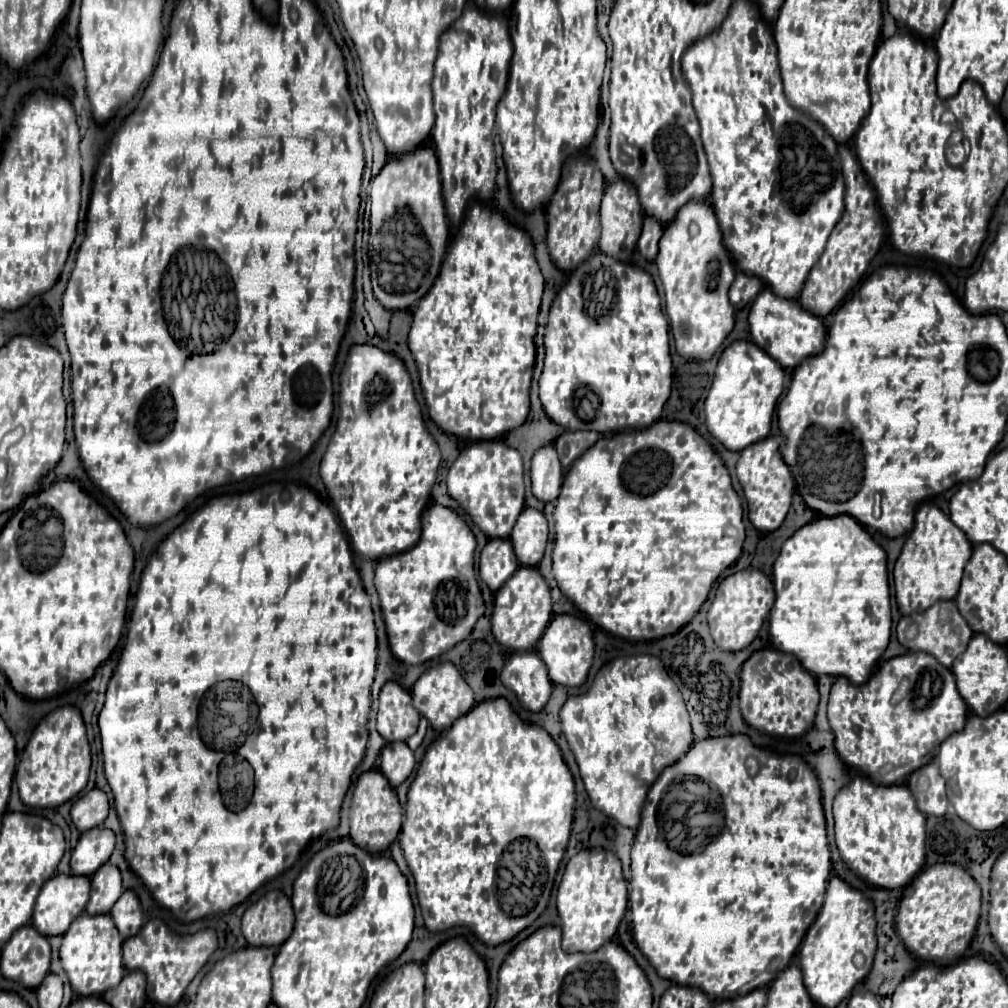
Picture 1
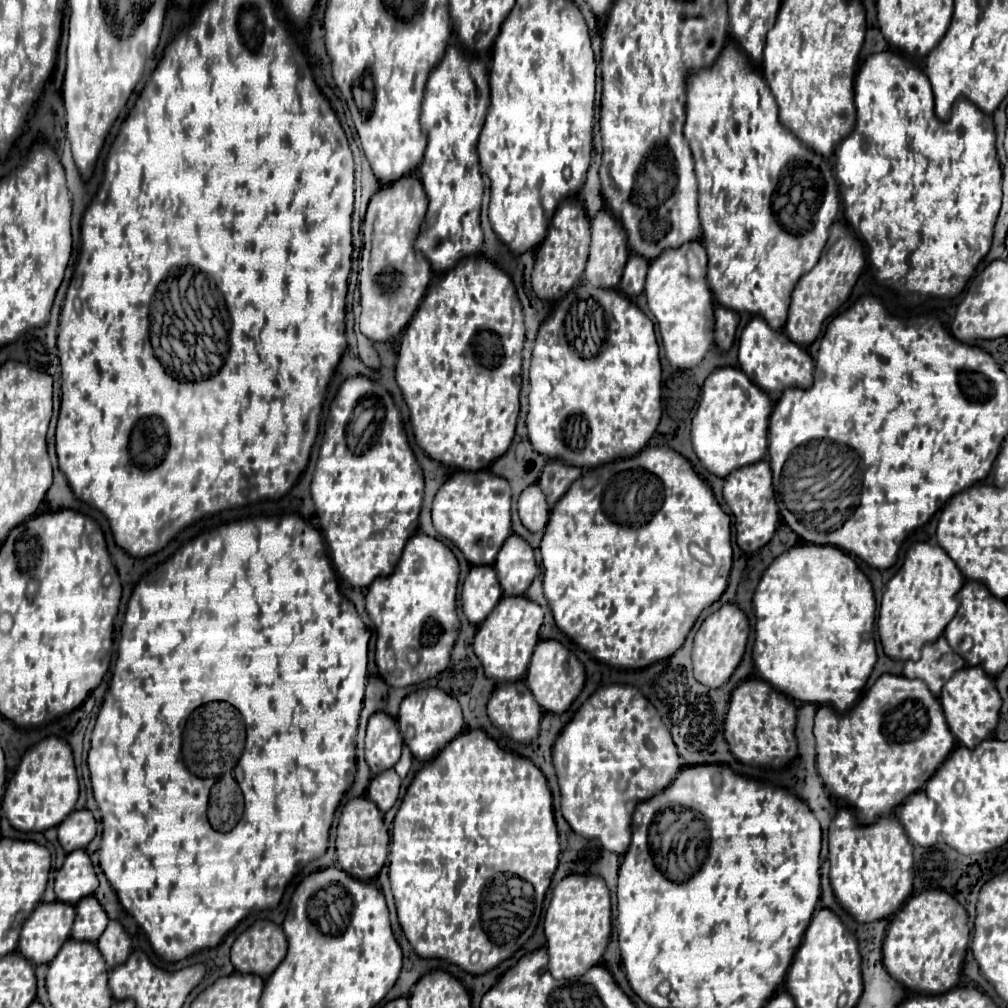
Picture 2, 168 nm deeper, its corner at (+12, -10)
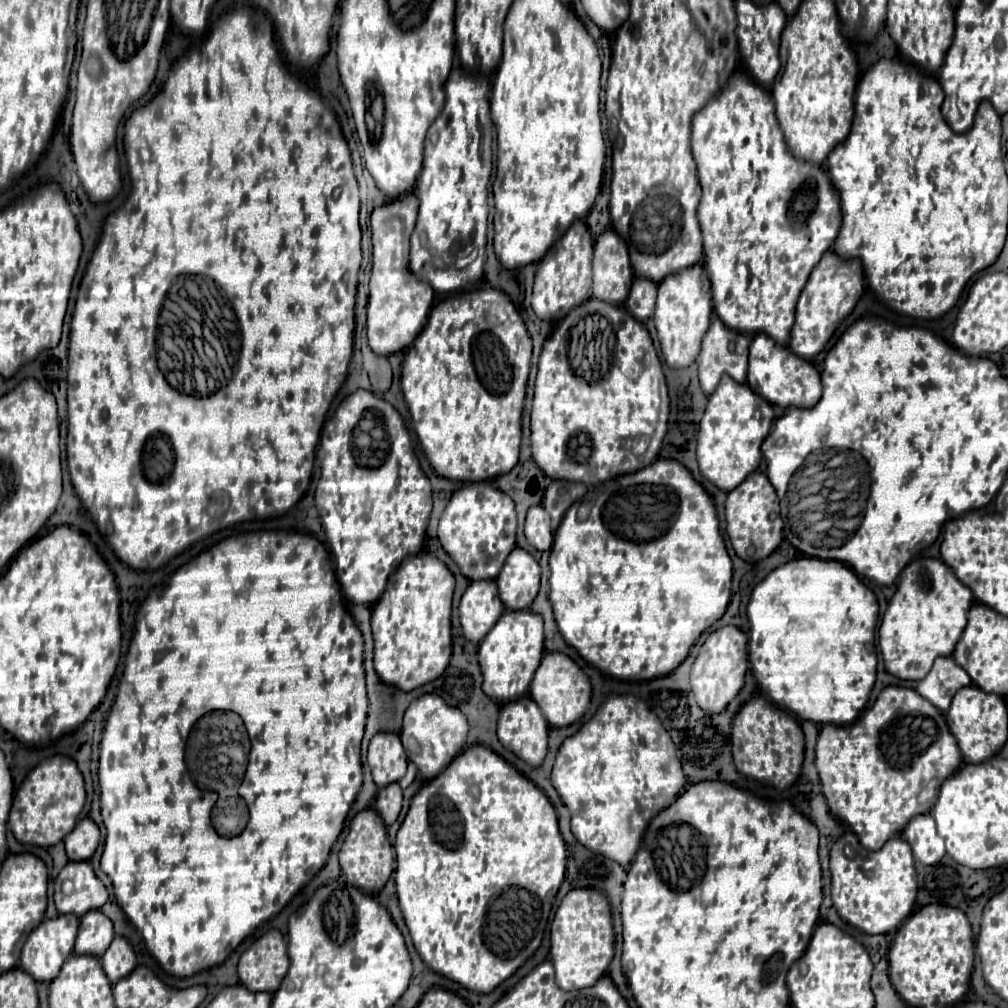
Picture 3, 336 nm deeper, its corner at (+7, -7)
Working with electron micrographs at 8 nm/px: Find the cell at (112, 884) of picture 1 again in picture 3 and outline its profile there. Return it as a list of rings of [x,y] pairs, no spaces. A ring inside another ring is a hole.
[[[89,911],[81,917],[79,935],[75,941],[75,955],[101,957],[113,941],[113,923],[101,911]]]

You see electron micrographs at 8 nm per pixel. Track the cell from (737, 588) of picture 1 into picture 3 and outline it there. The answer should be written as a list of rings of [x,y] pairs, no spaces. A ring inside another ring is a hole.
[[[721,627],[711,633],[703,643],[693,667],[691,667],[691,693],[697,705],[715,715],[727,709],[727,705],[737,697],[745,683],[747,673],[747,637],[737,627]]]

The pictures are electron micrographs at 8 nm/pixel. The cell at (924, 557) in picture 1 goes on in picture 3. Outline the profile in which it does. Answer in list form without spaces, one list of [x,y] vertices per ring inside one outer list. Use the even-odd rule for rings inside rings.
[[[911,561],[899,577],[897,593],[893,595],[879,627],[879,649],[885,671],[903,681],[921,681],[937,657],[949,657],[953,653],[967,625],[967,611],[971,605],[971,589],[963,585],[943,561]]]

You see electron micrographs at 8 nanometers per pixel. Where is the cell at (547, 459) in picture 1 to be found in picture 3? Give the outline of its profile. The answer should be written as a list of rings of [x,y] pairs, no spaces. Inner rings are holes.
[[[535,505],[527,513],[525,521],[525,537],[529,545],[533,545],[537,551],[549,551],[553,543],[553,531],[551,531],[551,521],[543,505]]]

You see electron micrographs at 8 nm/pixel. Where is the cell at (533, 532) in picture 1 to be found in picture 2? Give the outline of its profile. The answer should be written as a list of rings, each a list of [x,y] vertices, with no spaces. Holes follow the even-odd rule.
[[[518,534],[508,536],[504,548],[500,548],[494,562],[500,586],[504,596],[520,596],[526,592],[534,576],[538,574],[538,566],[534,560],[532,546]]]

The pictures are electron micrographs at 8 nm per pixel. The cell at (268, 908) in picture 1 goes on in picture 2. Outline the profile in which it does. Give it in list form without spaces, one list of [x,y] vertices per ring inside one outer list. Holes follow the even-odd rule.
[[[256,920],[234,940],[230,958],[236,972],[260,974],[262,978],[268,978],[280,960],[284,960],[284,952],[284,930],[270,920]]]

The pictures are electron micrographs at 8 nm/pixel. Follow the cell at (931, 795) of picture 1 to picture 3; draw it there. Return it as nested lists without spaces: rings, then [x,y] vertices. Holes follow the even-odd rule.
[[[931,815],[915,817],[903,831],[903,839],[913,849],[915,861],[921,865],[937,865],[945,855],[945,841],[937,835]]]

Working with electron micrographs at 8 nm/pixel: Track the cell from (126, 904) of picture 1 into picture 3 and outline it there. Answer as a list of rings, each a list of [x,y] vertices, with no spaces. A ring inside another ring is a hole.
[[[115,937],[113,943],[109,945],[109,949],[105,951],[105,955],[101,957],[101,965],[103,965],[107,979],[113,985],[121,977],[127,977],[135,969],[135,953],[133,953],[131,945],[127,943],[127,939]]]

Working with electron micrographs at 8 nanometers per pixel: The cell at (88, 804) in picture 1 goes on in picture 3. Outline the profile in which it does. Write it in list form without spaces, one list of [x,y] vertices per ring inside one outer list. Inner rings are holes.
[[[89,817],[81,819],[73,833],[69,833],[63,841],[69,861],[89,861],[99,845],[99,837],[97,825]]]

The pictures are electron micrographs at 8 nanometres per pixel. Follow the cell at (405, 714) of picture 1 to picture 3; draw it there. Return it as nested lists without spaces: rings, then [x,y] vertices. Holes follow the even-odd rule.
[[[377,733],[367,755],[377,789],[397,783],[407,771],[407,757],[397,733]]]

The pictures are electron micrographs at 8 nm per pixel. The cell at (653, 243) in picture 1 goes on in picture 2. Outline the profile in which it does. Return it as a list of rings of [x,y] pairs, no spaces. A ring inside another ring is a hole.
[[[630,256],[624,268],[624,276],[620,280],[620,290],[628,298],[636,298],[644,290],[646,272],[648,272],[648,260],[644,260],[642,256]]]

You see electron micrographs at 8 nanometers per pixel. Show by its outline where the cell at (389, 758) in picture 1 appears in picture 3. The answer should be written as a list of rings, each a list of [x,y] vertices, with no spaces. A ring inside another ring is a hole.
[[[397,783],[387,785],[385,789],[379,791],[375,799],[375,811],[381,815],[385,825],[393,825],[401,813],[403,807],[403,793]]]

